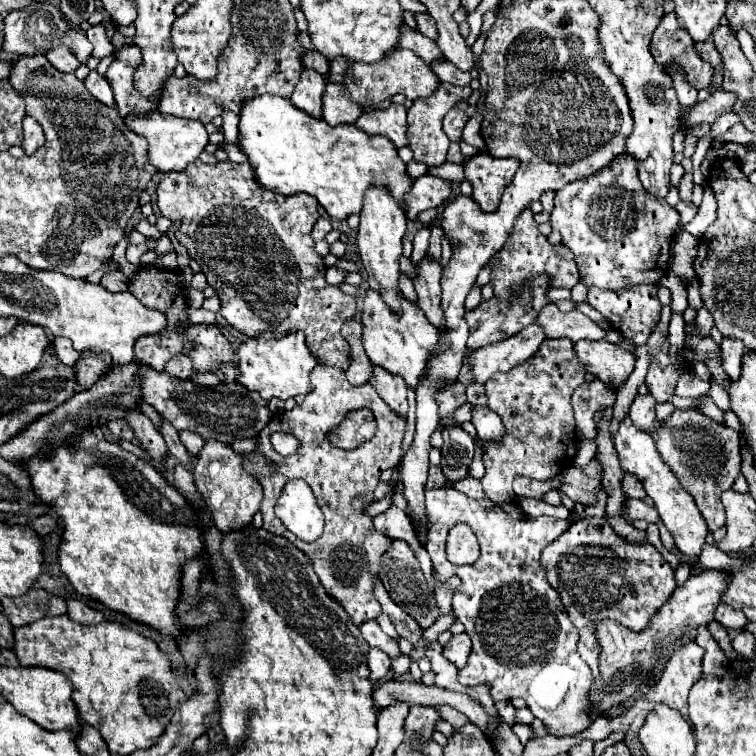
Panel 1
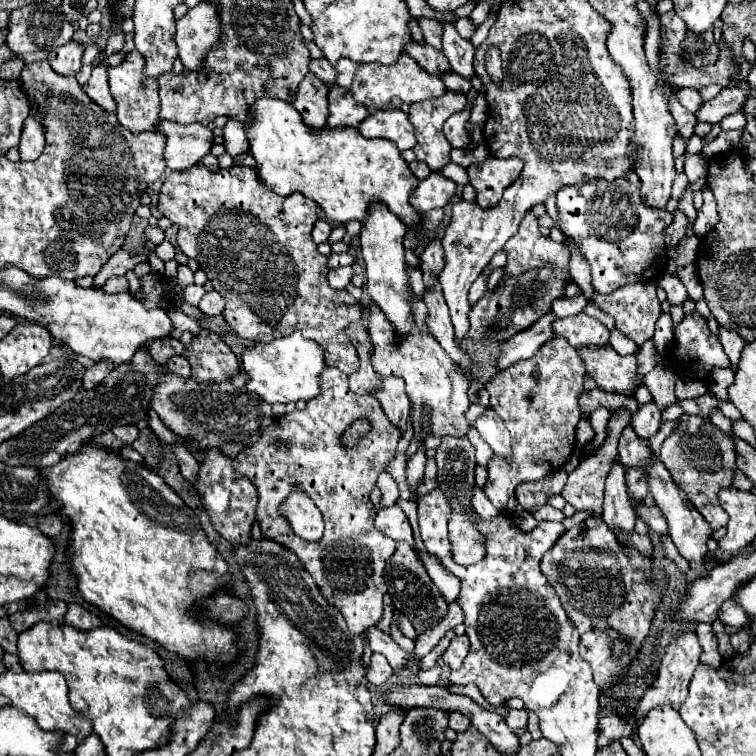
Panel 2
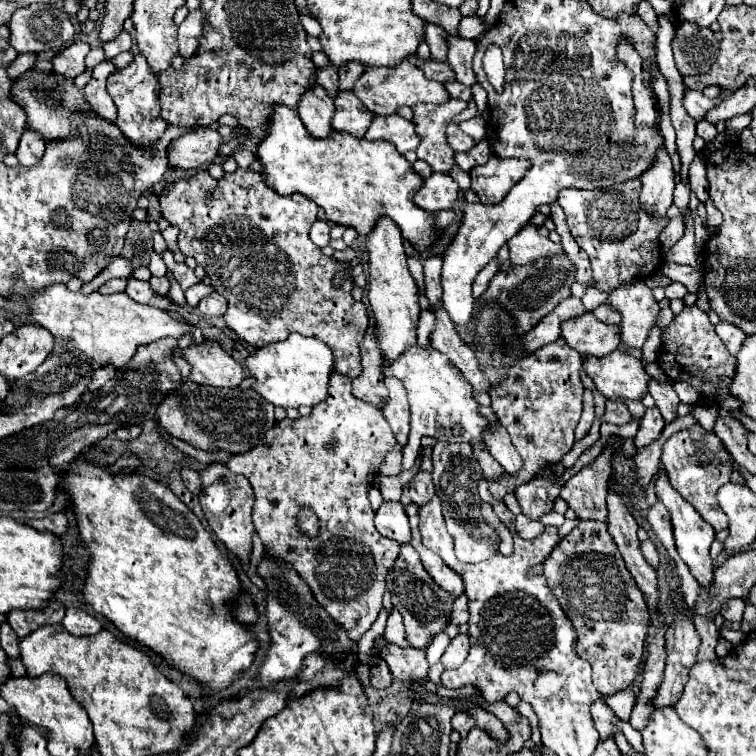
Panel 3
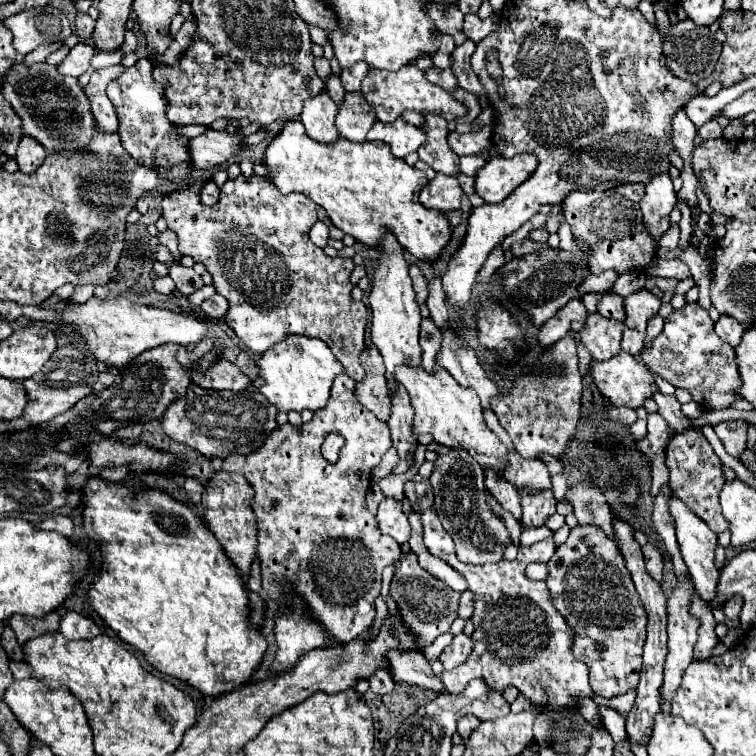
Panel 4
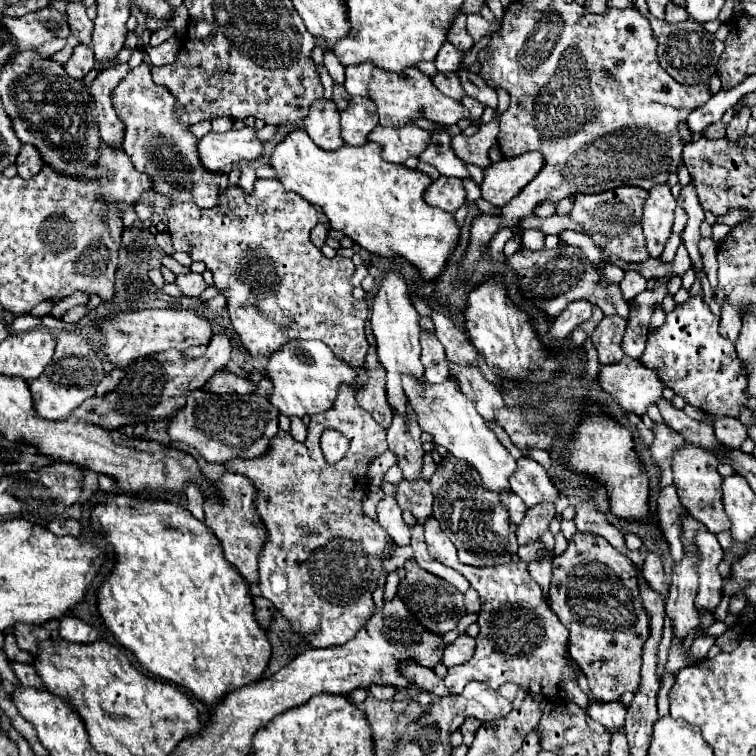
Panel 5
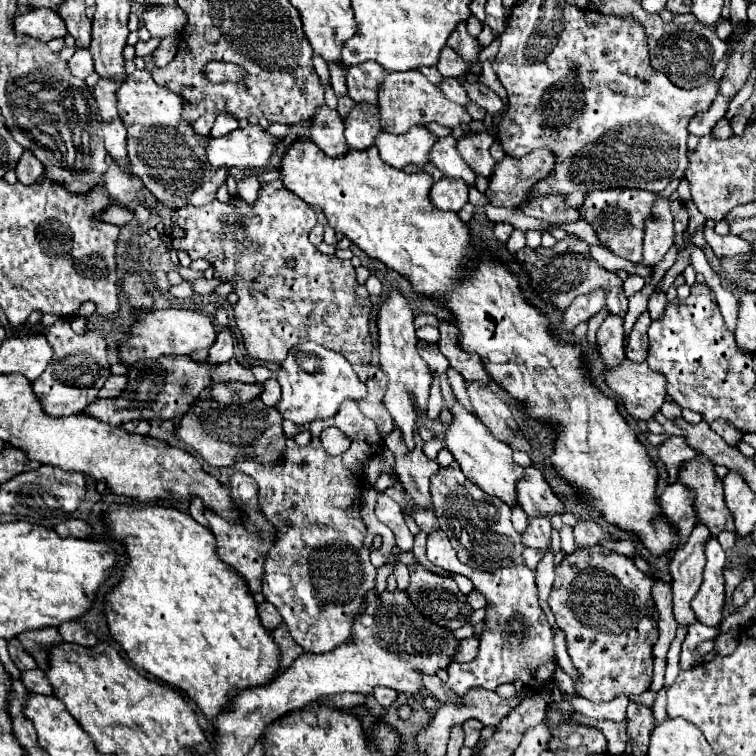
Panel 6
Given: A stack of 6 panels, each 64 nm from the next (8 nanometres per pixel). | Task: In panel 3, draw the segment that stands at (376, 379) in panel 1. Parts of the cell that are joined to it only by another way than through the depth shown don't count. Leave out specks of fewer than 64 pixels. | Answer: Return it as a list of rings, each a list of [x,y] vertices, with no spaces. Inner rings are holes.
[[[386,378],[384,382],[386,382],[390,396],[388,396],[388,404],[384,406],[382,414],[388,420],[394,436],[396,436],[396,442],[406,446],[408,432],[410,432],[410,406],[408,406],[406,390],[400,384],[400,380],[396,380],[396,378]]]

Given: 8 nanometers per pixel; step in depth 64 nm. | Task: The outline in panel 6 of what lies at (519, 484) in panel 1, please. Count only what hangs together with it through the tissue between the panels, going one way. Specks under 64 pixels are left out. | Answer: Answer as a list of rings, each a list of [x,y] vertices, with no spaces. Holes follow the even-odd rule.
[[[544,518],[530,520],[528,530],[522,534],[522,540],[524,540],[524,546],[546,552],[550,546],[550,520],[544,520]]]

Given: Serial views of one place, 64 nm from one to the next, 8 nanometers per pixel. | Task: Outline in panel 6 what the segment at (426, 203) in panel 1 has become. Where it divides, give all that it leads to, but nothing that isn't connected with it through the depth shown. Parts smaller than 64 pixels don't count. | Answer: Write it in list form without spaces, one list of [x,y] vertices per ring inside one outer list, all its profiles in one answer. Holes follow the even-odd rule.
[[[442,178],[430,190],[430,200],[440,210],[458,212],[468,202],[468,186],[460,178]]]

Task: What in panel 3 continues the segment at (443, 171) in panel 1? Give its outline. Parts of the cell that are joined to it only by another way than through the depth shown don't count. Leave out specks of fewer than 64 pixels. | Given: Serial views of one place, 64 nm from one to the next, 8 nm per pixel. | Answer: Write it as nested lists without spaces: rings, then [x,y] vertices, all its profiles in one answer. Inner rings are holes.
[[[454,166],[454,168],[450,170],[450,176],[460,184],[460,190],[468,190],[468,188],[470,188],[470,176],[468,176],[462,168]]]

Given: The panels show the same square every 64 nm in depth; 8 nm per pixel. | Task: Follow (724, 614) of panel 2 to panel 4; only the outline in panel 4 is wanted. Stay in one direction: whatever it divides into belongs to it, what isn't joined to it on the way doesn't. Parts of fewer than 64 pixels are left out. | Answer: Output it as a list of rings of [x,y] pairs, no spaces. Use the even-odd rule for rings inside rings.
[[[734,596],[734,598],[730,598],[730,600],[724,604],[724,614],[726,614],[726,618],[730,618],[730,620],[738,618],[738,616],[740,616],[740,610],[742,610],[742,600],[740,600],[740,596]]]

